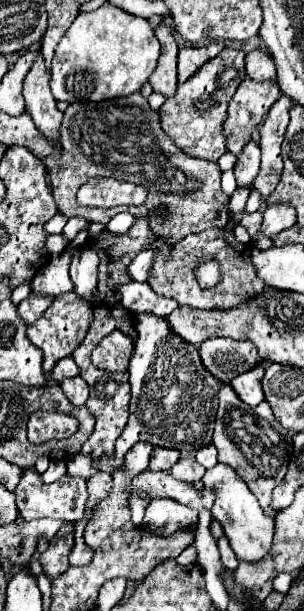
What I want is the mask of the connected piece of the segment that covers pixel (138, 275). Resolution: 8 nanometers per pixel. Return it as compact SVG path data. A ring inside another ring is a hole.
M164 243L160 249L146 249L142 253L138 253L134 257L134 261L126 267L126 273L130 273L130 279L136 279L136 281L146 281L148 279L148 271L152 267L152 259L156 253L168 253L170 251L170 245Z

